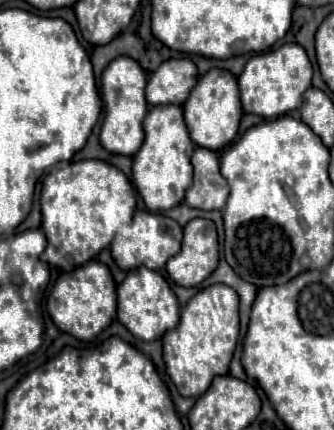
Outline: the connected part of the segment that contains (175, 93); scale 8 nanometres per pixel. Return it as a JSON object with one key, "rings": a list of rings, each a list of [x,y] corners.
{"rings":[[[170,58],[158,70],[148,74],[146,100],[152,106],[178,104],[182,106],[198,80],[198,70],[188,58]]]}

